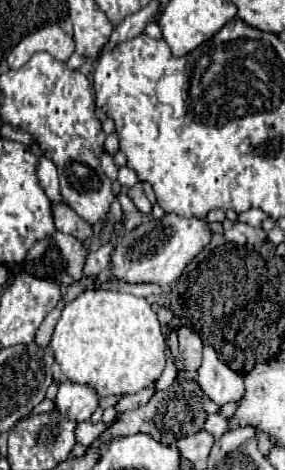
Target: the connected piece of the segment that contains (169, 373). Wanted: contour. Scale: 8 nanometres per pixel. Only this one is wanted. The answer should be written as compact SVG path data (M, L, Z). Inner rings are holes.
M167 349L167 367L165 367L163 375L161 375L161 377L157 379L157 383L155 383L155 393L167 389L167 387L175 381L175 377L177 377L177 371L175 371L175 367L173 367L173 355L171 355L169 349Z

